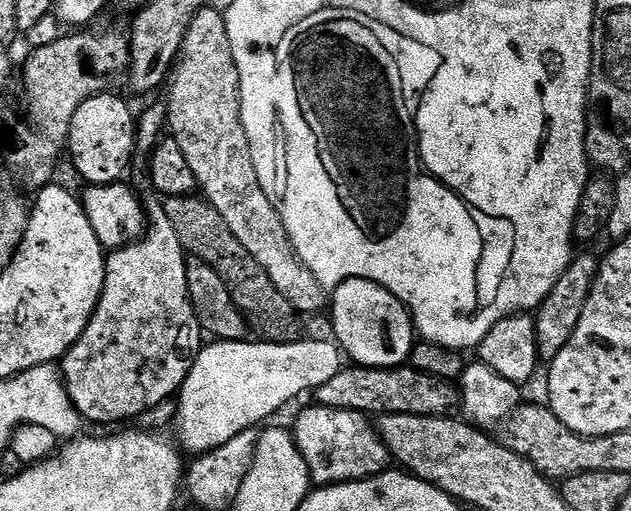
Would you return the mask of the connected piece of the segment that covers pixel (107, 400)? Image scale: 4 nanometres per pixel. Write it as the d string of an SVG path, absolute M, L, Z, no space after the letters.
M161 204L150 205L148 209L148 228L144 236L138 241L126 245L122 249L113 250L106 259L106 274L104 275L104 287L102 288L102 298L94 309L94 314L90 317L88 327L76 339L76 343L68 352L62 356L60 362L60 372L62 380L66 382L66 390L76 407L76 411L87 422L95 421L98 425L114 425L117 421L122 421L125 417L138 417L141 413L146 413L149 409L154 409L157 405L162 405L166 400L173 398L181 389L188 371L193 367L198 353L204 347L204 330L202 324L196 319L196 311L190 302L188 295L188 275L186 274L186 263L188 254L182 248L180 239L176 235L176 227L172 227L172 219L168 219L165 208Z

